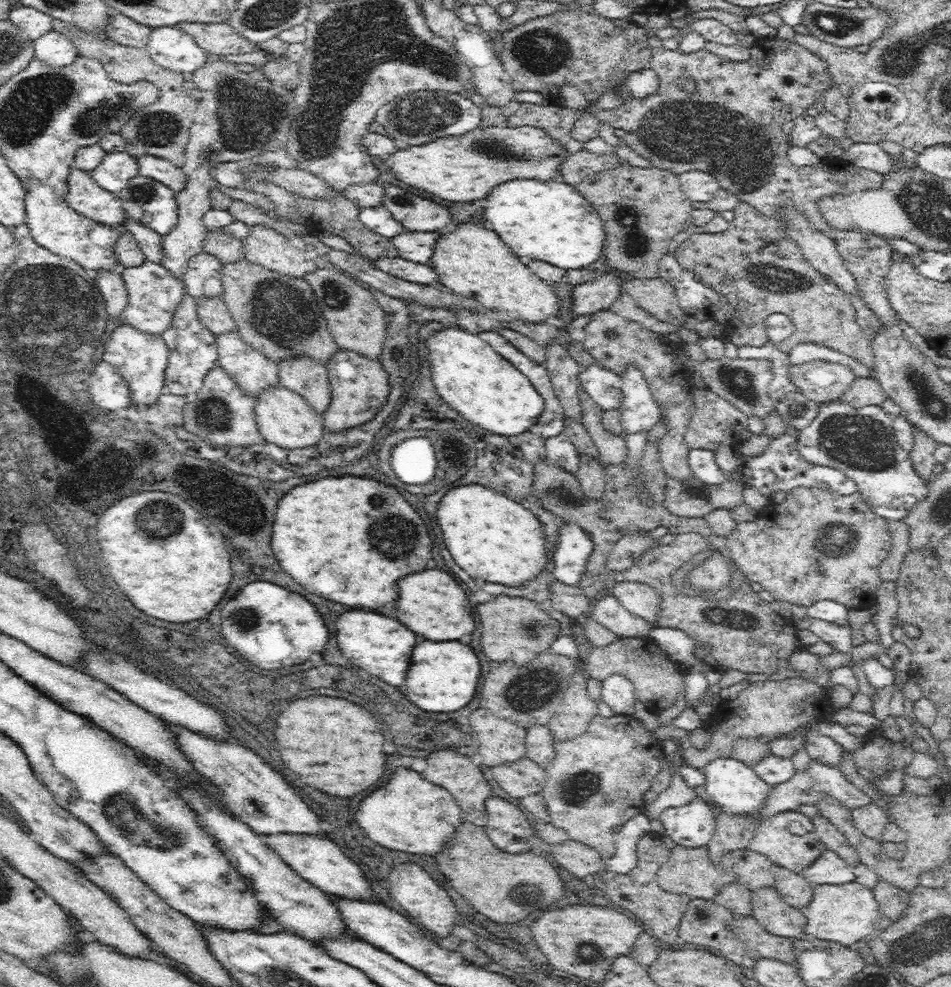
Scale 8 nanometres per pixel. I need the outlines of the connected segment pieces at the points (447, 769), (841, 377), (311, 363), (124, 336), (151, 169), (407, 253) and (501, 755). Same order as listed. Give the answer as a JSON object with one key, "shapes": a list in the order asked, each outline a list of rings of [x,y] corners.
{"shapes":[[[[436,752],[436,772],[422,772],[422,778],[444,787],[452,794],[464,816],[476,814],[472,808],[484,808],[478,804],[483,805],[484,800],[490,796],[491,786],[482,778],[478,766],[474,766],[458,752]]],[[[814,360],[804,364],[788,365],[787,379],[800,396],[818,404],[841,399],[853,384],[855,375],[841,363]]],[[[298,353],[277,362],[278,384],[294,389],[322,412],[330,401],[325,363],[306,353]]],[[[123,321],[122,326],[114,326],[104,341],[102,360],[113,364],[126,379],[132,402],[152,404],[164,390],[163,372],[167,365],[168,351],[160,334],[143,331]]],[[[143,154],[136,157],[138,175],[148,177],[166,186],[177,193],[186,182],[186,175],[180,167],[173,166],[169,160],[153,154]]],[[[402,230],[388,240],[399,257],[428,264],[430,252],[434,250],[434,240],[438,236],[437,231]]],[[[482,708],[470,712],[470,725],[480,740],[484,766],[494,767],[525,758],[526,728],[497,719]]]]}

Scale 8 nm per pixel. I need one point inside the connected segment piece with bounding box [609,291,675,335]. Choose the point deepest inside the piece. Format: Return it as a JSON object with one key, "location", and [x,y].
{"location":[625,306]}

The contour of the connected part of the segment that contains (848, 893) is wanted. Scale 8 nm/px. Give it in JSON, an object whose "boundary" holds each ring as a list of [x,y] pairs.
{"boundary":[[[858,881],[815,885],[812,900],[804,911],[808,919],[806,933],[822,940],[834,940],[846,946],[852,943],[863,944],[873,935],[877,930],[876,918],[881,914],[873,889]]]}

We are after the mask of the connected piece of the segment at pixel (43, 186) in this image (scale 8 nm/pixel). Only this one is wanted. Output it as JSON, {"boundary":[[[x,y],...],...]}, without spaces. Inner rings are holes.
{"boundary":[[[30,175],[18,178],[24,189],[24,221],[34,242],[49,252],[75,260],[86,269],[116,268],[113,244],[122,233],[119,227],[98,222],[70,208],[65,197],[40,178]]]}

